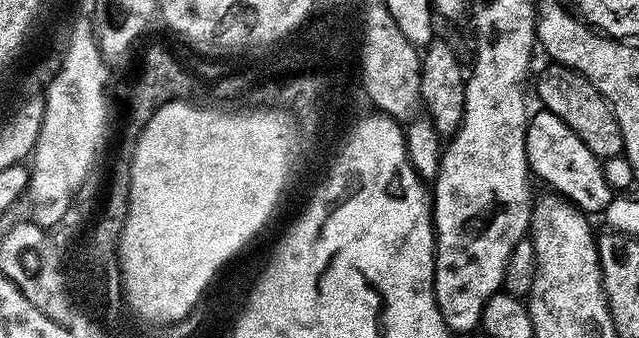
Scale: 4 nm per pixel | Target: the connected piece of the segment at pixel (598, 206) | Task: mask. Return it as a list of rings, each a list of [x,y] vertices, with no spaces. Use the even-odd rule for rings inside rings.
[[[550,108],[537,113],[524,131],[528,169],[536,176],[553,182],[558,195],[568,199],[589,216],[604,213],[615,199],[608,184],[600,157],[559,115]]]

